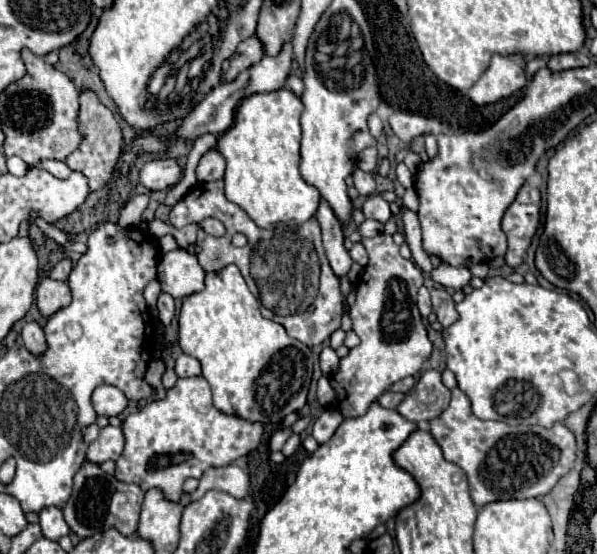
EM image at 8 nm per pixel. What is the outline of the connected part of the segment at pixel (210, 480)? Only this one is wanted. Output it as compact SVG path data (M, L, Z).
M236 465L212 467L202 475L198 489L192 495L186 493L182 497L182 505L188 505L190 501L200 499L206 491L226 491L228 495L234 495L236 499L244 499L248 495L248 489L250 489L250 479L240 467Z

